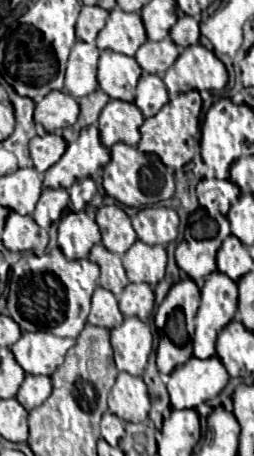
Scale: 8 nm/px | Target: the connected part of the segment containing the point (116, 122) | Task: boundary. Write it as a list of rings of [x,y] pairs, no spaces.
[[[110,99],[100,113],[100,139],[106,147],[112,147],[118,141],[136,147],[142,123],[142,111],[134,103]]]

